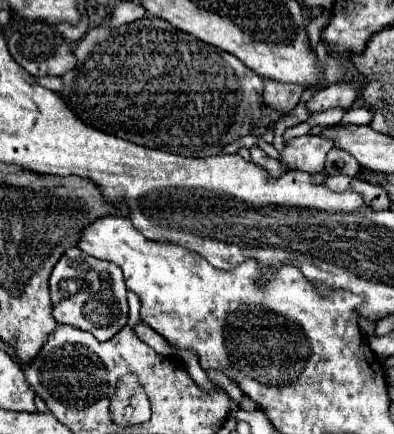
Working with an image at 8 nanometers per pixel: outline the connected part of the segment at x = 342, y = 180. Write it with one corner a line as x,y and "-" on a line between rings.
345,175
331,176
331,178
325,180
325,186
329,190
333,190
333,192
343,192
343,190
347,190
351,186
351,181
352,178

